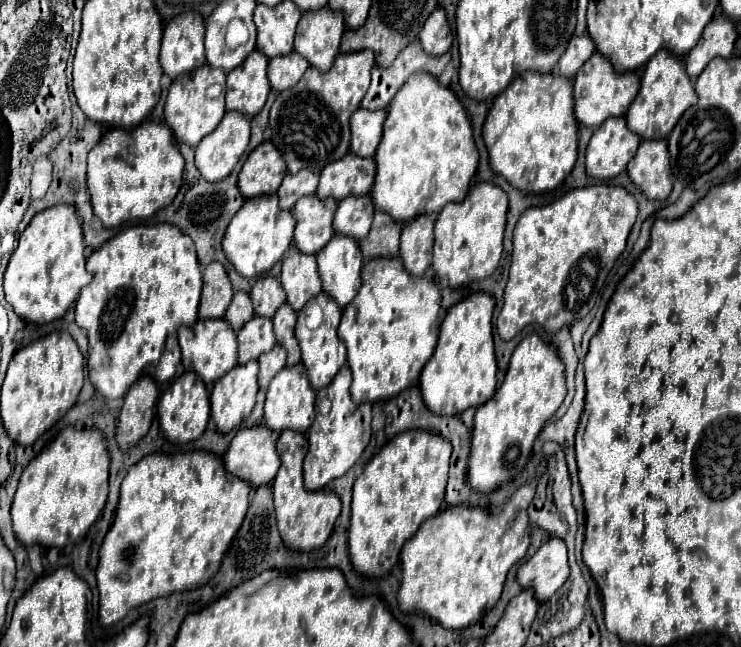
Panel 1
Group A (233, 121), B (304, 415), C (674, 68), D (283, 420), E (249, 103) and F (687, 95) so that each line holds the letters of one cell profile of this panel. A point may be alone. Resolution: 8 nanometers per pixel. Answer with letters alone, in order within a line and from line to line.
A
B D
C F
E

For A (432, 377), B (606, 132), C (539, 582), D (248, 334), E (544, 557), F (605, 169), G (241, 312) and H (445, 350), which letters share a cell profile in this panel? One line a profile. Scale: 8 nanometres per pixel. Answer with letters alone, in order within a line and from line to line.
A H
B F
C E
D
G

